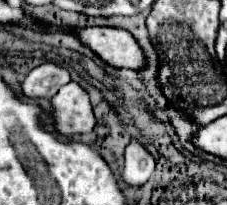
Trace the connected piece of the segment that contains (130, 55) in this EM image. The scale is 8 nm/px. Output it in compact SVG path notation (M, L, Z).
M86 27L76 31L80 39L108 65L126 69L144 69L146 57L132 33L114 27Z

